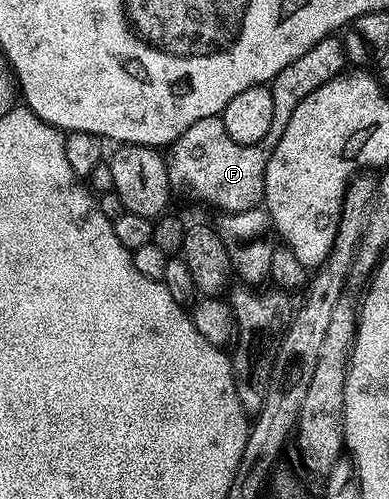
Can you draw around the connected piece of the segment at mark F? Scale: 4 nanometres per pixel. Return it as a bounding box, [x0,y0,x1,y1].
[166,35,345,212]

